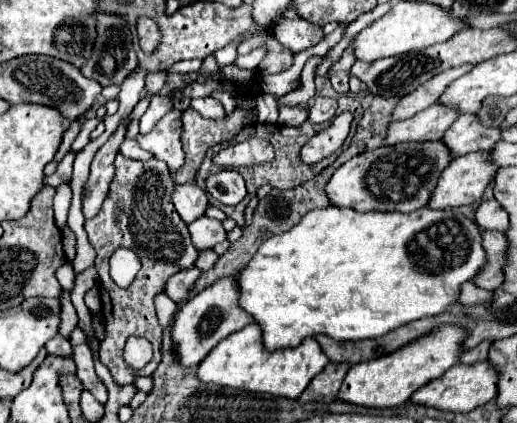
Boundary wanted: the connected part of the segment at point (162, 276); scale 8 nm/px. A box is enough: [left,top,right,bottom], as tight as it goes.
[84,155,198,385]

